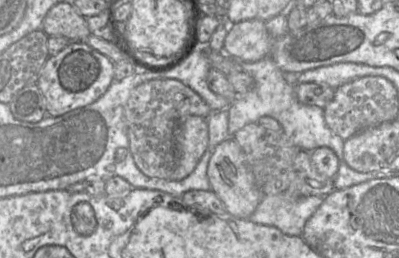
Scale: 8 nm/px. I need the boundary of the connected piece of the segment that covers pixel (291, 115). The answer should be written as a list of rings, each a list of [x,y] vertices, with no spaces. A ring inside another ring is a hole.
[[[234,57],[233,62],[240,67],[242,72],[250,75],[255,86],[246,95],[237,95],[230,103],[228,111],[228,133],[230,137],[250,123],[257,123],[263,116],[276,119],[282,126],[283,132],[292,143],[301,150],[312,152],[320,147],[332,149],[339,159],[339,169],[334,178],[334,187],[337,190],[360,184],[369,180],[377,179],[374,173],[361,173],[351,167],[344,160],[343,148],[345,140],[335,134],[327,125],[324,118],[324,109],[317,106],[308,106],[299,102],[295,93],[295,86],[288,84],[284,79],[284,72],[279,69],[275,62],[266,57],[256,62],[247,62]]]

